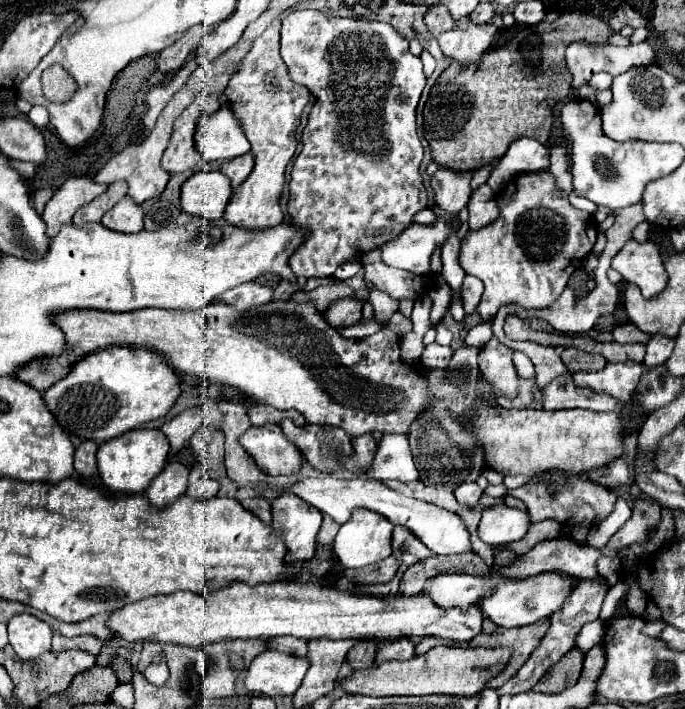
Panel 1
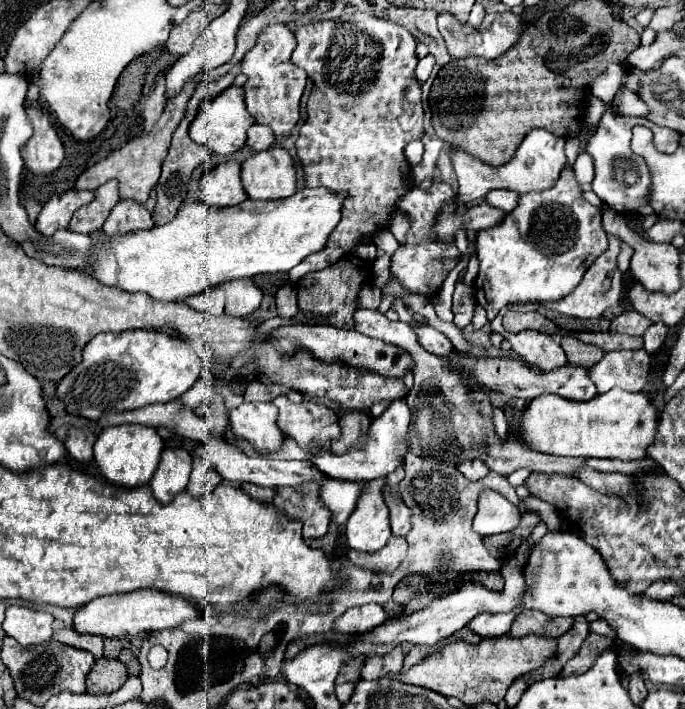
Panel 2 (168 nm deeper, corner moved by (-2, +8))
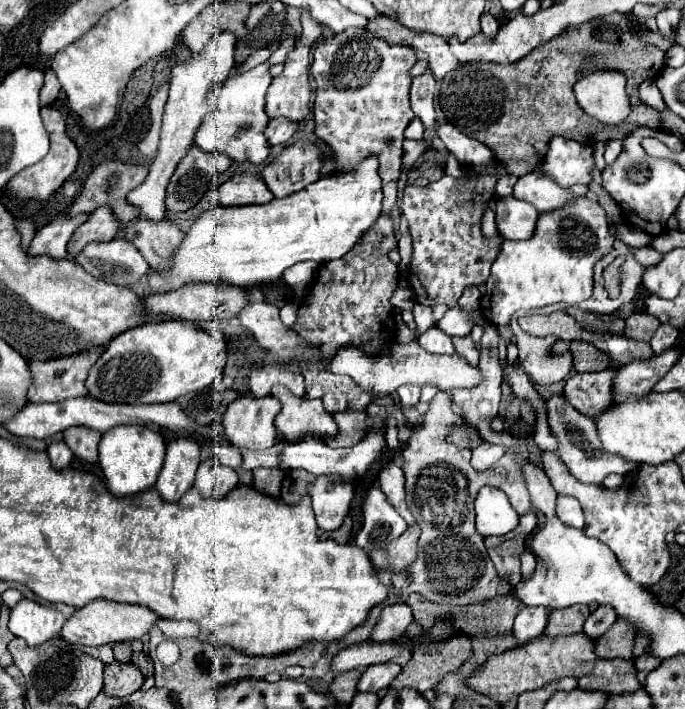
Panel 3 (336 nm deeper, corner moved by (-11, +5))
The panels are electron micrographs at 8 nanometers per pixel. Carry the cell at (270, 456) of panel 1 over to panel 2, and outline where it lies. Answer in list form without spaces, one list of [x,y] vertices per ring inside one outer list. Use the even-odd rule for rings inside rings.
[[[243,402],[239,408],[229,410],[229,424],[231,424],[233,434],[237,438],[251,442],[259,454],[279,452],[279,448],[285,442],[285,436],[283,432],[279,432],[279,426],[275,420],[277,420],[277,408],[273,402]]]

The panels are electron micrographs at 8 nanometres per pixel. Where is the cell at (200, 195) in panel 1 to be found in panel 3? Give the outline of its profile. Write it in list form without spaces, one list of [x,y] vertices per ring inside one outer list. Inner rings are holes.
[[[248,173],[234,175],[226,183],[222,183],[218,187],[218,193],[220,193],[220,203],[224,207],[268,203],[274,199],[274,195],[264,187],[264,181]]]

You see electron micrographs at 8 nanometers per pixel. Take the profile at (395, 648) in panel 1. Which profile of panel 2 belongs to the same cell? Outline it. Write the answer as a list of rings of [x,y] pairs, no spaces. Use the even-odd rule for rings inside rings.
[[[397,646],[397,648],[393,648],[385,656],[371,656],[371,658],[367,658],[361,678],[363,680],[375,680],[375,678],[383,678],[387,674],[399,672],[401,666],[403,666],[403,656],[405,654],[403,654],[401,646]]]

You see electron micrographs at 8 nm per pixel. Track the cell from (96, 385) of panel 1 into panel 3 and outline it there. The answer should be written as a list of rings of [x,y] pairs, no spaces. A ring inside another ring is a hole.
[[[164,321],[156,325],[152,323],[144,327],[134,327],[114,337],[106,345],[100,359],[92,365],[86,379],[86,389],[90,397],[104,403],[130,403],[130,405],[170,403],[182,395],[206,389],[224,371],[224,365],[226,365],[226,341],[220,331],[210,335],[186,321]]]

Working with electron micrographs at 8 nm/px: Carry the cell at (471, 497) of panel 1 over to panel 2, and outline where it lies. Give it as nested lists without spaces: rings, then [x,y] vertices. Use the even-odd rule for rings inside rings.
[[[479,458],[461,462],[461,464],[459,464],[459,470],[461,470],[461,474],[463,474],[467,480],[481,480],[481,478],[485,478],[485,476],[489,474],[489,468],[487,468]]]

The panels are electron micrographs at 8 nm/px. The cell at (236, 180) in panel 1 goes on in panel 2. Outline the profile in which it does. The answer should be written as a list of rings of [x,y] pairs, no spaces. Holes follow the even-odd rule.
[[[253,124],[247,130],[247,146],[253,150],[267,150],[275,142],[275,134],[265,124]]]

